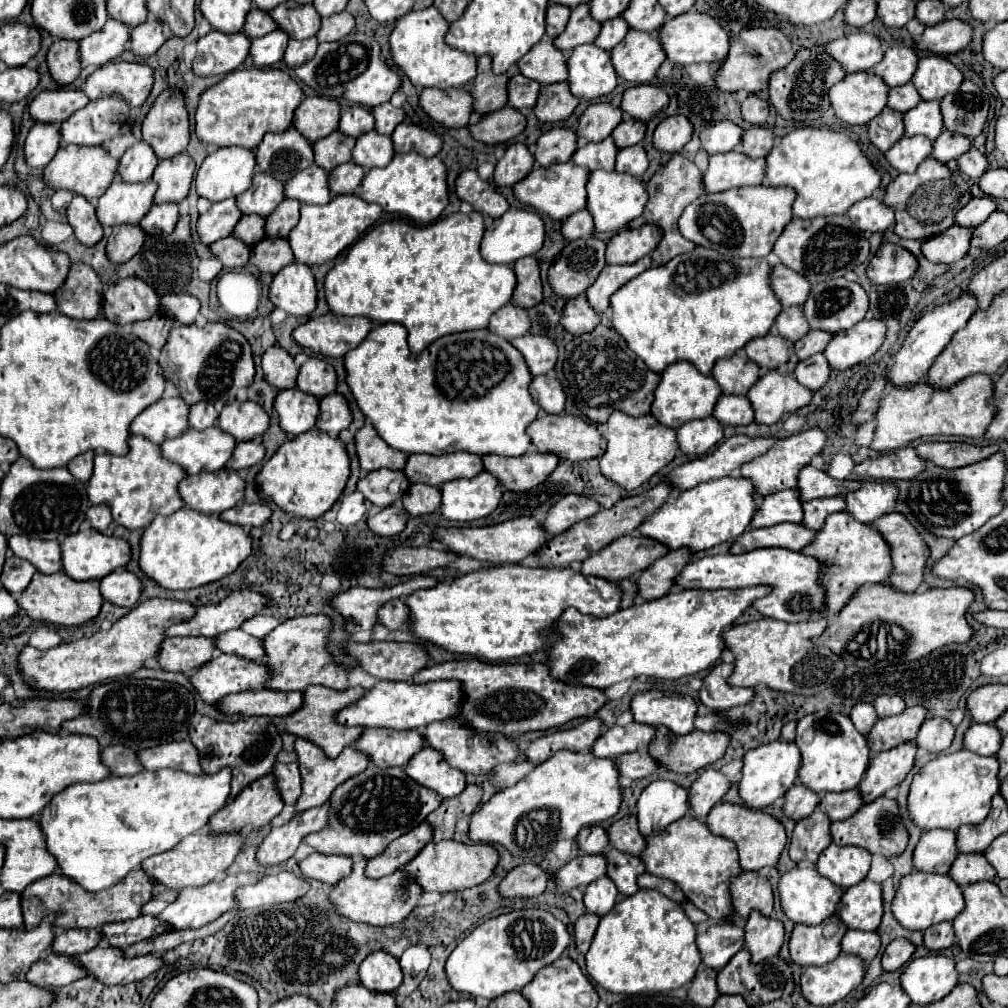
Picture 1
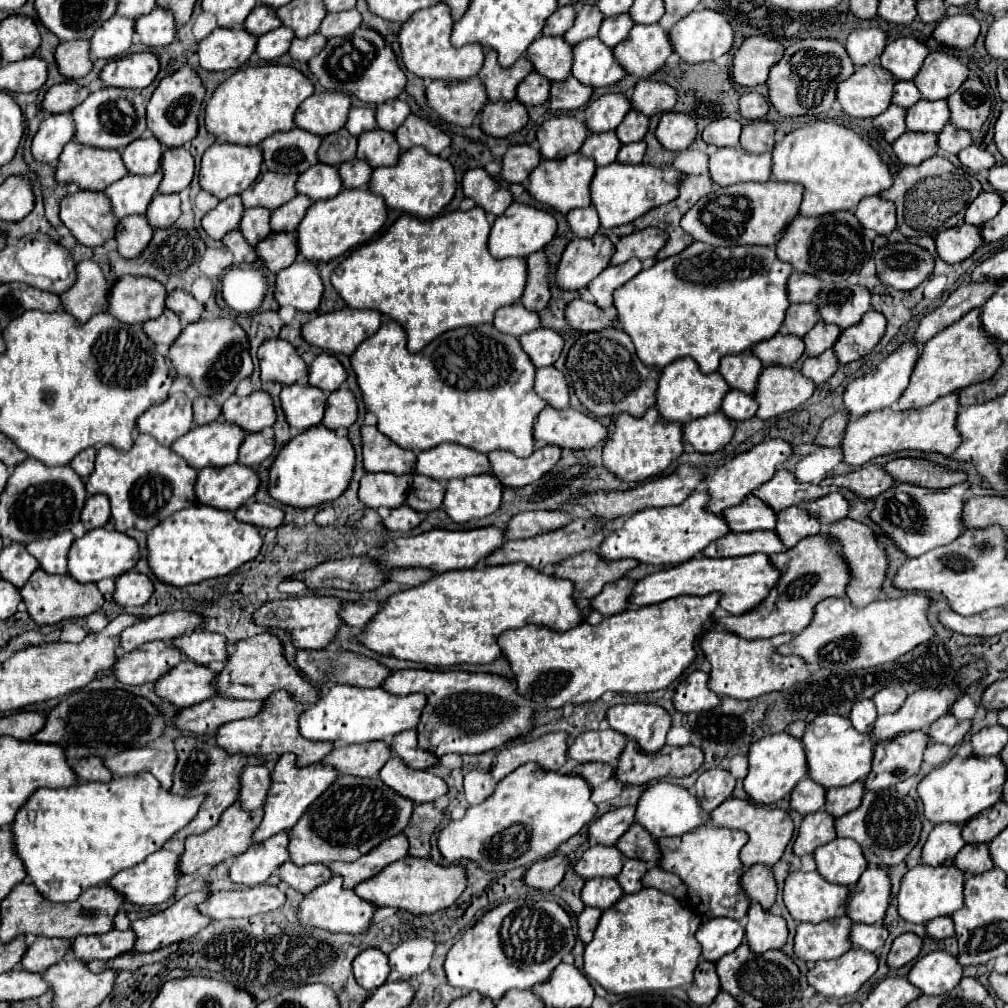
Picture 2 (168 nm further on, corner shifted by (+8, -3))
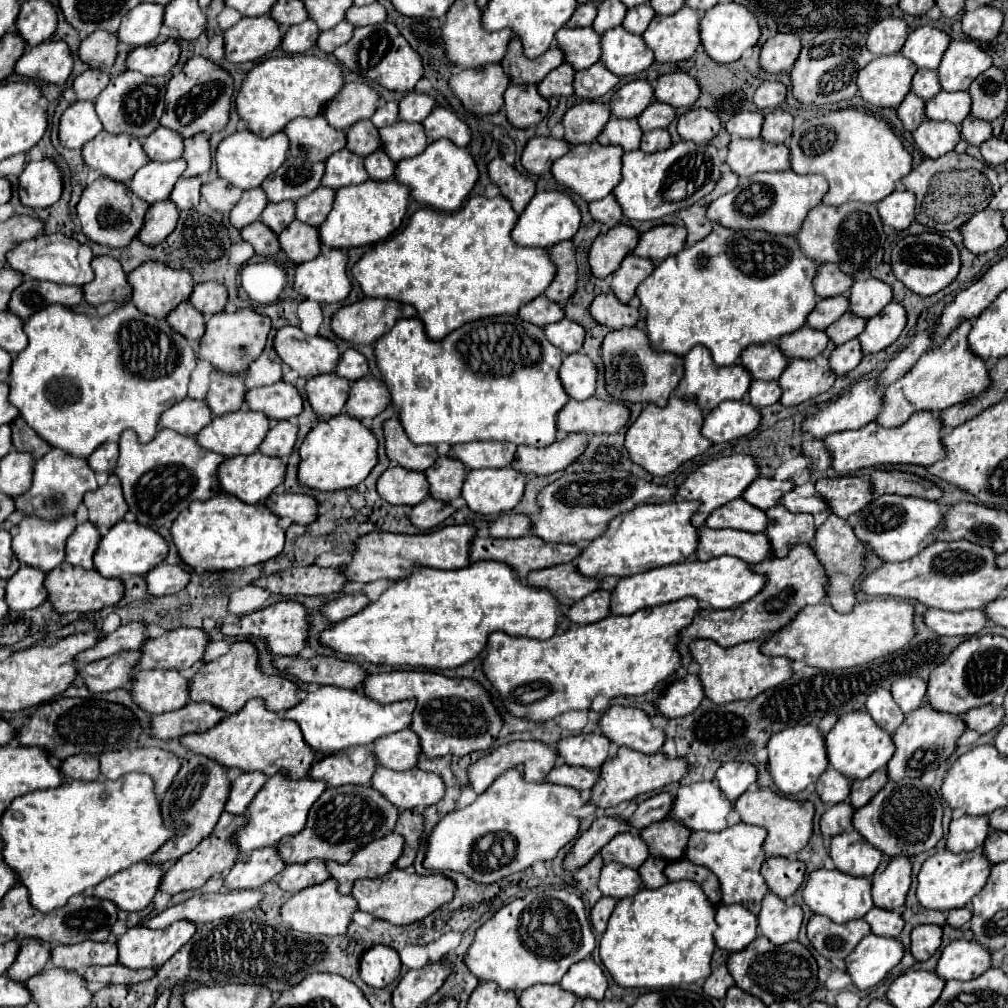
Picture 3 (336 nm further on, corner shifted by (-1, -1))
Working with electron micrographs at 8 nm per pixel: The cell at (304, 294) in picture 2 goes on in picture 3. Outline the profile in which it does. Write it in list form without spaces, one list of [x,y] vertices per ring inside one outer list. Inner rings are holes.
[[[323,247],[321,255],[317,259],[301,263],[297,267],[293,287],[305,299],[311,299],[311,301],[317,301],[317,303],[343,301],[351,293],[351,281],[347,277],[347,253],[345,251],[333,251],[331,247]]]

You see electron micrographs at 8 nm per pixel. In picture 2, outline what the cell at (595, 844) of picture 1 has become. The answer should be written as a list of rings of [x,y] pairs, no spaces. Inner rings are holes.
[[[620,807],[590,823],[588,839],[600,845],[614,845],[634,823],[634,807]]]

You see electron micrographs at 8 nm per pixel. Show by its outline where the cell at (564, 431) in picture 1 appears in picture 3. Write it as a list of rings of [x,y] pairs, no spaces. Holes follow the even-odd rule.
[[[589,397],[585,401],[569,401],[557,415],[557,427],[563,433],[615,433],[629,419],[625,403]]]

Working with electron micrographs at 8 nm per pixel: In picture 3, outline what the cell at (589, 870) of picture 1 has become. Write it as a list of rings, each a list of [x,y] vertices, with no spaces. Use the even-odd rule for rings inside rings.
[[[619,833],[601,849],[601,855],[605,863],[617,861],[631,869],[637,869],[649,857],[649,847],[639,833]]]

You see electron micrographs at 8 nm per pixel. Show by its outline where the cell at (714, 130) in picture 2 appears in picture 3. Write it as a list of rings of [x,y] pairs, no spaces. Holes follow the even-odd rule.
[[[739,113],[727,121],[727,131],[741,137],[759,137],[761,125],[763,125],[763,113]]]

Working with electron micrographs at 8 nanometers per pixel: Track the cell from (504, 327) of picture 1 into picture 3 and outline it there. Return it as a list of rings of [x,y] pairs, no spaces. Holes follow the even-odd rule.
[[[541,295],[541,297],[533,299],[531,303],[527,303],[525,307],[521,307],[519,317],[529,323],[535,323],[539,327],[545,327],[549,323],[557,323],[559,319],[563,319],[565,313],[559,303],[553,303],[545,295]]]

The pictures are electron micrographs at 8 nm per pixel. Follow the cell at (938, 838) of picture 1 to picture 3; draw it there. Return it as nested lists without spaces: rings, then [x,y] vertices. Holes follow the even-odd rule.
[[[965,815],[961,819],[953,819],[949,825],[949,837],[947,837],[947,849],[953,853],[973,851],[983,845],[987,839],[991,827],[987,815]]]

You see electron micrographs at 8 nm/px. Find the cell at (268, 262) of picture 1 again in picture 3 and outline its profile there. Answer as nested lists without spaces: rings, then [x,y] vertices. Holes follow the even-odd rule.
[[[293,221],[285,231],[279,235],[281,249],[285,251],[287,259],[295,265],[315,259],[321,253],[321,239],[317,239],[317,227]]]

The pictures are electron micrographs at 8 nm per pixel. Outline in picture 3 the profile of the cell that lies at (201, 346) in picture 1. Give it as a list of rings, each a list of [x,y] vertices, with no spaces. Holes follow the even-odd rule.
[[[237,309],[233,313],[225,313],[225,311],[215,313],[207,321],[207,331],[201,339],[197,357],[207,359],[219,371],[243,373],[261,355],[269,331],[271,331],[271,319],[267,315],[255,313],[253,309]]]

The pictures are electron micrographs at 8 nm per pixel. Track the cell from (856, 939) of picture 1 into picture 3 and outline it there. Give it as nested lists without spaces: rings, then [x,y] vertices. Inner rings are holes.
[[[873,907],[865,917],[863,917],[875,935],[887,935],[887,937],[899,937],[899,933],[903,931],[903,917],[901,913],[895,911],[885,911],[881,907]]]

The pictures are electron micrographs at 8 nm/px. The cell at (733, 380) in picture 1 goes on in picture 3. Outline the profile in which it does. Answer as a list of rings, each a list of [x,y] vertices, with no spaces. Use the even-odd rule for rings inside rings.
[[[761,343],[747,347],[741,353],[741,363],[749,369],[753,379],[773,381],[779,379],[787,367],[787,357],[781,353],[777,343]]]

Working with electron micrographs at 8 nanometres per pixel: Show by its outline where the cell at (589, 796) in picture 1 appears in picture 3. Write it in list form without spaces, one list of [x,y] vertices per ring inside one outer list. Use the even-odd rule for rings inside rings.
[[[515,767],[497,777],[487,791],[483,791],[471,805],[461,811],[447,813],[431,831],[423,867],[429,871],[457,871],[467,875],[477,883],[495,883],[511,873],[529,869],[537,861],[551,861],[555,855],[575,839],[579,831],[579,819],[573,815],[585,801],[579,791],[563,785],[551,783],[525,783],[521,779],[521,769]],[[487,833],[509,833],[515,841],[515,855],[509,863],[499,865],[497,869],[475,867],[471,853],[475,843]]]

